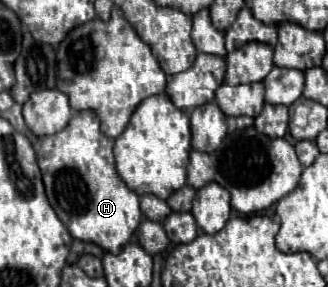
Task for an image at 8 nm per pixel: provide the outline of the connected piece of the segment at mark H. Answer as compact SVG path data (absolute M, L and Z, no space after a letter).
M92 111L76 113L60 133L44 137L42 149L38 151L38 165L42 169L46 197L54 207L58 219L62 219L62 223L66 225L72 237L94 243L112 255L116 255L122 249L122 245L130 241L132 233L136 231L142 219L142 211L138 205L140 201L138 201L138 195L132 189L128 189L124 181L118 177L114 167L112 141L104 133L100 133L100 121Z

